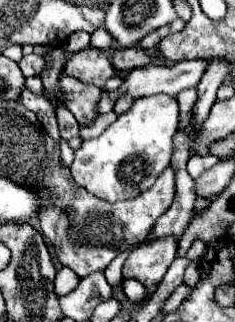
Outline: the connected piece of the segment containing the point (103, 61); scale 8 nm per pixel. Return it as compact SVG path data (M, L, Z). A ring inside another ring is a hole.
M81 49L77 53L73 53L67 63L65 63L65 75L75 77L87 85L95 85L99 89L103 89L105 81L109 77L115 75L115 69L109 61L109 55L101 49Z

